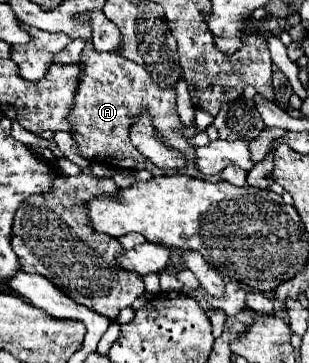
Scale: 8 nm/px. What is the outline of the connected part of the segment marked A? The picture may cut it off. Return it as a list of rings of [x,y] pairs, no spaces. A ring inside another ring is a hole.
[[[87,45],[83,49],[81,61],[85,73],[79,83],[79,93],[75,95],[75,109],[71,113],[71,127],[75,127],[75,143],[79,147],[79,155],[89,161],[101,161],[111,165],[113,169],[147,169],[153,175],[165,175],[163,169],[151,165],[147,157],[143,157],[129,141],[129,125],[139,115],[143,105],[149,105],[151,115],[155,117],[155,127],[163,133],[163,139],[183,151],[185,157],[195,157],[195,145],[183,135],[183,123],[177,113],[175,89],[159,87],[151,81],[151,75],[125,57],[111,59],[111,55],[99,55]]]

